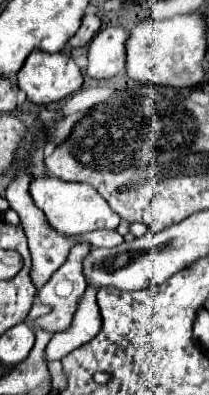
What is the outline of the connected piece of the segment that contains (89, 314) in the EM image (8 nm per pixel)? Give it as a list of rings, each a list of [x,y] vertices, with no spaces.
[[[89,285],[77,305],[73,321],[67,329],[59,331],[53,335],[53,339],[49,341],[47,349],[45,349],[45,363],[49,365],[51,361],[61,359],[63,355],[67,355],[71,349],[77,349],[81,345],[85,345],[87,341],[91,341],[99,329],[101,329],[101,313],[99,313],[99,305],[97,305],[97,287]]]

